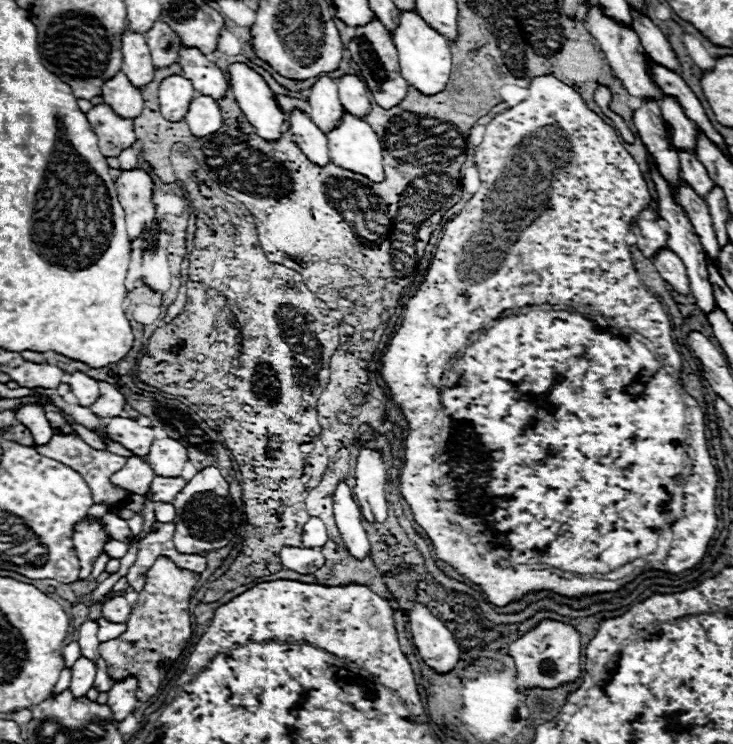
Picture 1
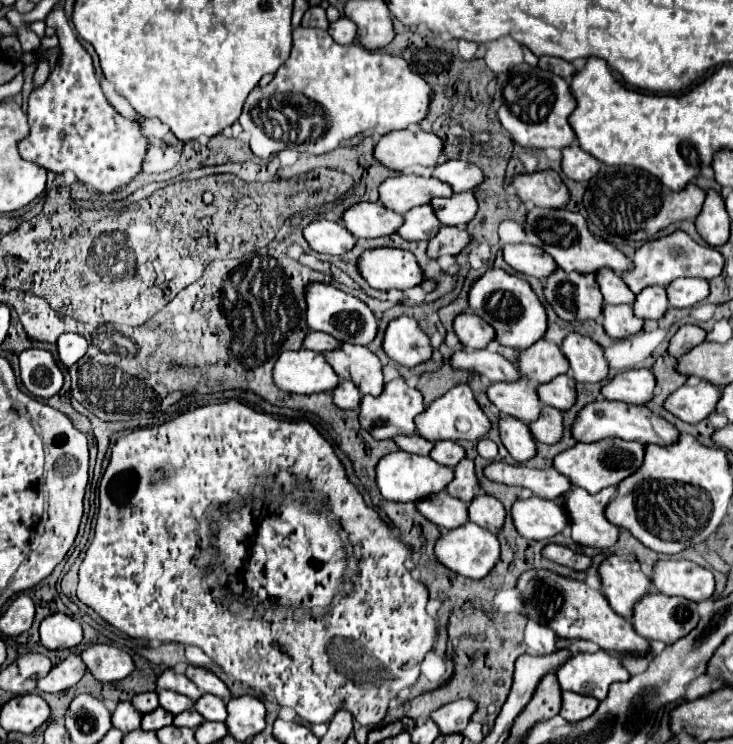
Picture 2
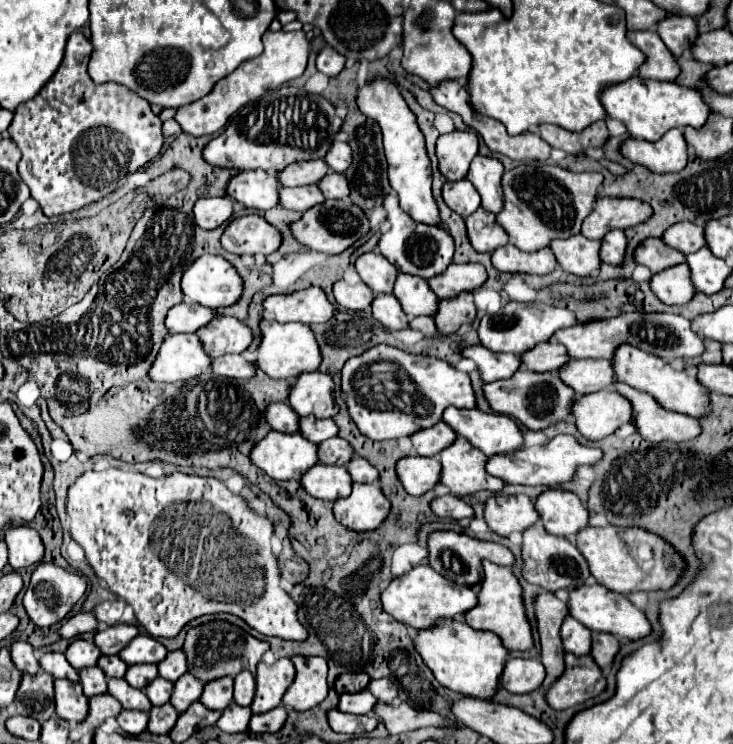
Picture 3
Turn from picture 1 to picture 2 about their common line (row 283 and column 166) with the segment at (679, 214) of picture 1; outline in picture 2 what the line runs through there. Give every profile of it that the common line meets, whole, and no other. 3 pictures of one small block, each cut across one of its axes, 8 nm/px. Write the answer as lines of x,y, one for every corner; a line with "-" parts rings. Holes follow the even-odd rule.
160,690
160,706
166,708
168,712
176,714
176,712
184,712
188,708
194,706
194,702
188,696
182,696
178,692
172,690

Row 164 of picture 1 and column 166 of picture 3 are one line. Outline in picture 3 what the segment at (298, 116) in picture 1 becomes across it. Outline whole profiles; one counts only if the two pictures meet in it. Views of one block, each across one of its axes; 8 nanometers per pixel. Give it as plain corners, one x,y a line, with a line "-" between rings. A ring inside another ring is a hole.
176,304
166,316
168,330
174,332
196,332
206,326
216,316
216,310
204,308
200,304

